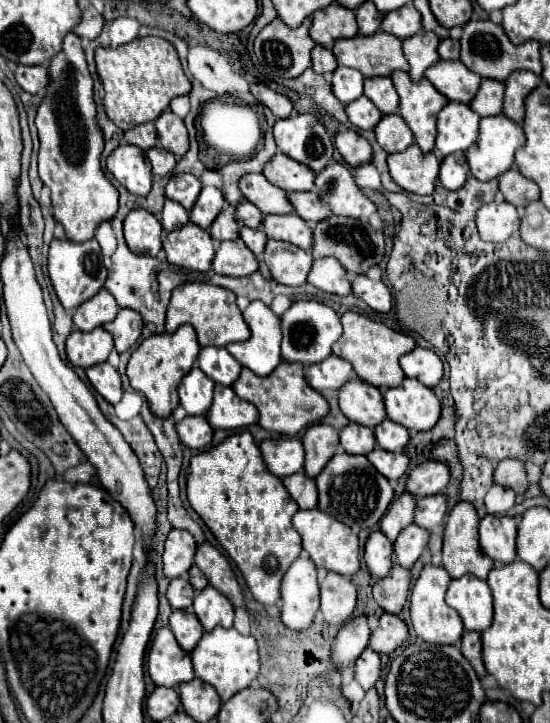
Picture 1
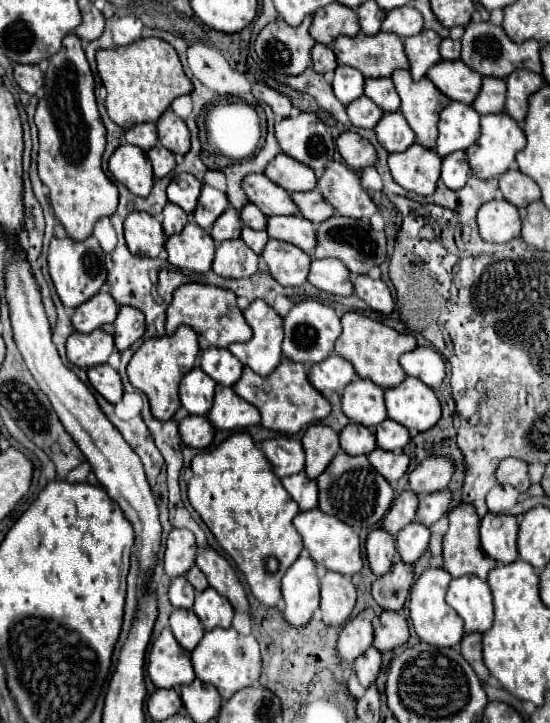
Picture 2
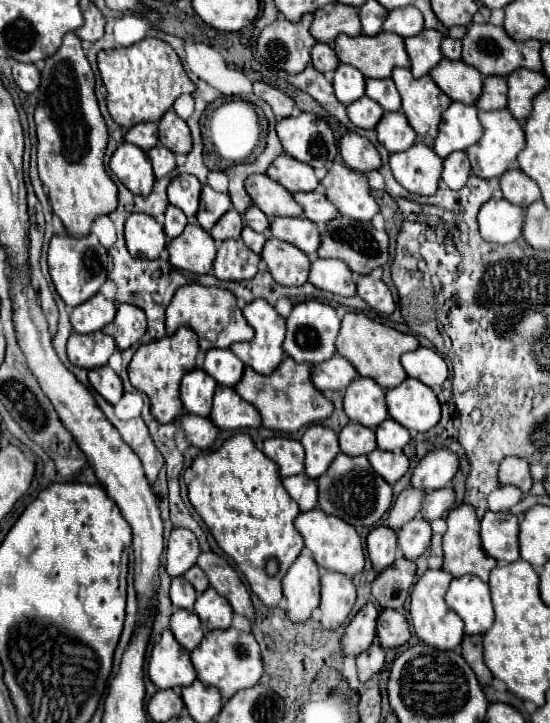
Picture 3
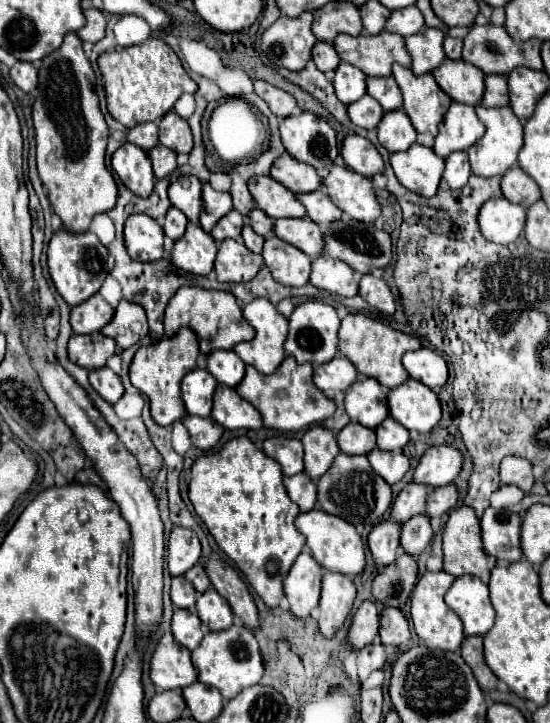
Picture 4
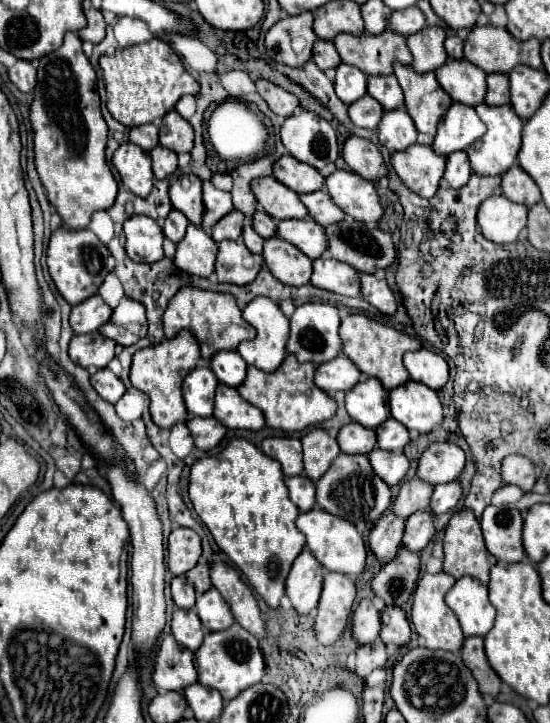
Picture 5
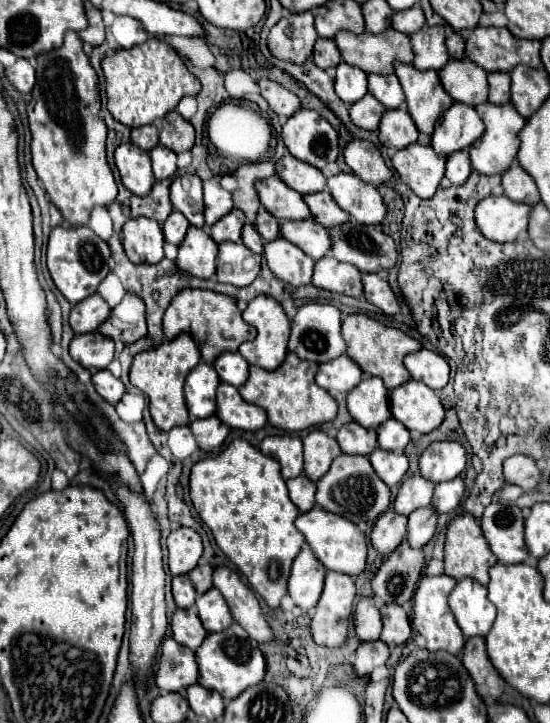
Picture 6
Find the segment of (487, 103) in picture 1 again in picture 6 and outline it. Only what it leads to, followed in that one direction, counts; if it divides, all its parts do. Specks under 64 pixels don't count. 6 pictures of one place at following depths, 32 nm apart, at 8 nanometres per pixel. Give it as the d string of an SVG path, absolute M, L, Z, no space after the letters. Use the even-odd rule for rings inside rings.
M492 72L492 74L488 74L488 84L490 84L488 102L492 102L492 104L510 102L510 74Z

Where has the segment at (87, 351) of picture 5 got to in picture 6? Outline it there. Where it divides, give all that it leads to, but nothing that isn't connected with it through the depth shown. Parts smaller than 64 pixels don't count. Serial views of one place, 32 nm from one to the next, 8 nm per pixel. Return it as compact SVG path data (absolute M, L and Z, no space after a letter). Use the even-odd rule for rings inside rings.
M100 332L74 336L70 342L70 356L92 372L104 370L114 360L114 340Z

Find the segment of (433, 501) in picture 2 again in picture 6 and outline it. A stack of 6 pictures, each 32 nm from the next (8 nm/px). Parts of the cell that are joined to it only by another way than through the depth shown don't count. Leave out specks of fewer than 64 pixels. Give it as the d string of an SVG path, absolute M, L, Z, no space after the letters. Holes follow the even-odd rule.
M456 476L448 482L440 482L434 488L432 506L436 508L436 512L452 512L460 504L460 500L464 496L464 490L466 490L466 486L464 486L462 476Z

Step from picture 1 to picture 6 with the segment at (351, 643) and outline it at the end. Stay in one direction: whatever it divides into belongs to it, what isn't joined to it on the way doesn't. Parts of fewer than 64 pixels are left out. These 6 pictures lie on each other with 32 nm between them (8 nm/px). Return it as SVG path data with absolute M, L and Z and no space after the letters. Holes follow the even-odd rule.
M362 598L354 612L354 628L360 640L376 640L382 632L382 614L372 598Z

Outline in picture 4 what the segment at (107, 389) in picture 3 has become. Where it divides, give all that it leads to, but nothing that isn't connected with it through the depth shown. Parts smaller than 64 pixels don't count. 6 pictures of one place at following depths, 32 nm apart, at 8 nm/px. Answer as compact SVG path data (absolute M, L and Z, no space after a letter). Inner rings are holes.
M108 366L92 370L90 372L90 384L110 404L116 404L120 400L120 396L124 394L124 386L122 386L120 378Z

